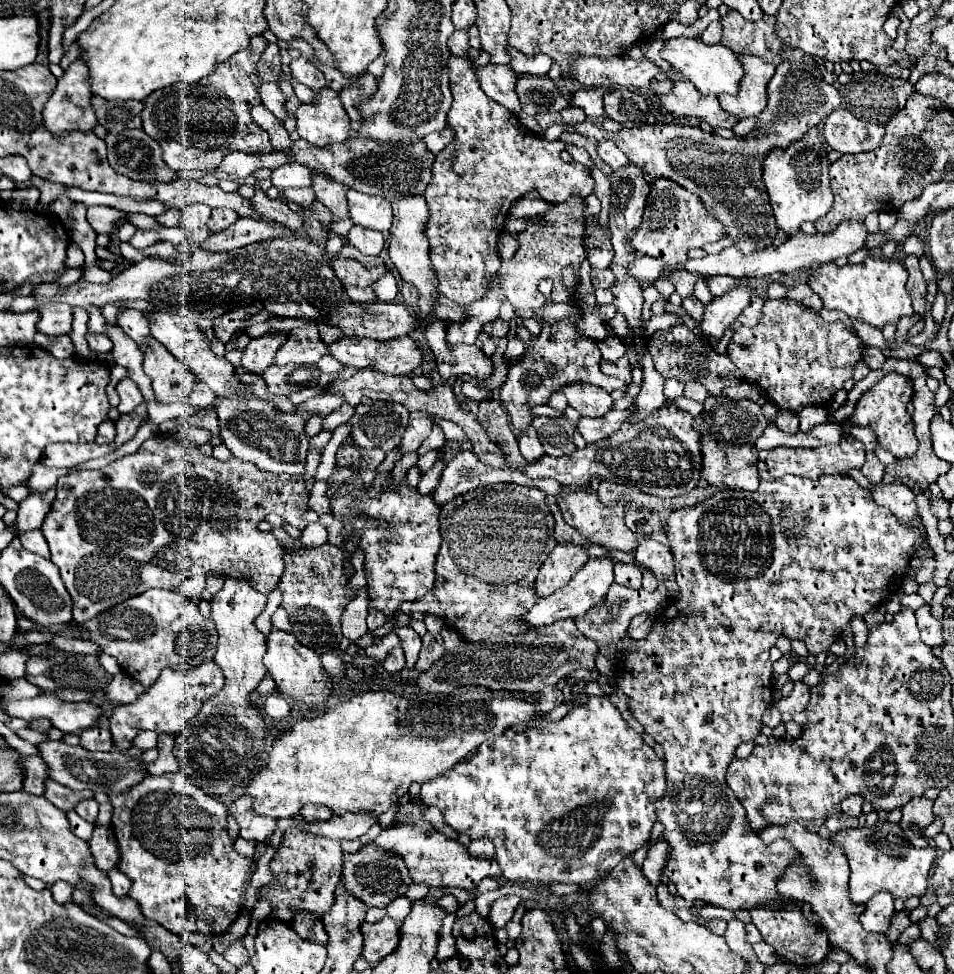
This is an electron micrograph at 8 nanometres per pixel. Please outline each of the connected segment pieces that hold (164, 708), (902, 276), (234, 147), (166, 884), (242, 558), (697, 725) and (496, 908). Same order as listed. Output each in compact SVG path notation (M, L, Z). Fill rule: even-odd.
M206 661L202 665L190 667L188 671L180 671L176 667L166 667L158 681L138 697L138 701L130 705L118 705L110 717L110 733L112 743L120 751L128 751L132 747L134 737L140 731L156 731L158 735L178 735L190 723L190 719L200 711L202 701L218 693L224 685L222 671L214 661Z
M866 257L866 261L860 265L844 265L844 267L838 267L834 263L820 265L812 273L808 285L822 299L826 309L844 311L852 319L882 329L888 323L896 325L898 319L904 315L914 315L912 301L904 289L906 281L908 271L898 261L882 257Z
M256 35L246 49L226 59L216 67L212 75L200 79L198 83L176 83L146 97L142 111L144 131L158 141L168 167L172 167L174 171L212 171L220 165L226 153L272 151L268 135L250 117L250 109L254 105L260 105L258 87L262 81L256 75L256 63L264 47L266 39L262 35Z
M166 773L166 775L160 775L160 777L146 777L146 781L134 785L128 793L122 793L122 795L110 795L110 801L114 805L114 815L112 815L112 829L114 829L114 835L116 835L116 841L118 841L118 849L120 849L120 861L118 861L118 869L122 873L126 873L130 879L132 879L132 889L130 889L130 897L136 899L140 905L142 905L142 911L148 919L154 919L158 923L164 923L164 927L168 931L174 931L180 935L180 927L182 927L182 935L184 933L190 933L190 903L192 901L212 901L212 909L222 909L222 913L238 913L240 911L240 895L242 895L242 887L244 887L244 881L250 873L250 861L242 855L238 855L232 847L232 841L228 835L226 828L226 807L208 797L202 789L198 789L196 785L190 783L190 779L186 779L182 773ZM206 841L212 841L208 851L204 853L198 853L198 845L206 845Z
M164 433L152 435L136 453L126 455L104 469L72 471L58 481L56 493L56 501L42 525L42 533L48 541L52 563L60 569L66 589L74 599L74 619L80 623L148 589L160 587L174 591L194 575L214 573L244 579L252 583L256 591L268 595L284 573L284 549L274 535L262 533L258 523L262 523L268 513L277 513L283 519L290 517L289 524L303 531L307 522L302 516L310 511L310 491L306 489L304 477L264 473L254 463L244 463L236 457L218 461L202 455L194 443L166 441ZM202 517L228 517L228 525L202 525L196 537L196 547L192 547L190 535L186 533L190 531L190 521L202 521ZM226 541L230 541L230 557L226 557Z
M786 475L782 479L774 481L760 481L760 487L756 491L732 491L724 489L714 493L712 497L704 499L702 503L694 507L684 507L666 519L666 535L670 539L670 551L674 553L674 565L676 565L676 583L678 583L678 597L670 599L664 607L664 611L654 619L654 625L650 633L634 641L632 649L626 651L624 661L616 665L616 685L626 693L628 697L628 709L634 715L636 721L644 727L648 735L656 739L656 743L664 749L664 761L666 761L666 793L658 801L654 801L656 807L656 819L664 825L662 839L668 843L668 861L662 869L662 873L678 887L678 895L686 901L706 901L714 907L740 911L740 909L752 909L756 903L766 903L770 907L774 905L786 905L788 899L780 897L776 891L776 883L782 877L784 869L790 865L790 861L798 859L796 849L784 841L778 839L774 843L764 843L748 825L746 811L742 809L742 803L738 797L734 797L734 791L726 785L726 769L730 761L734 759L734 751L744 741L754 741L762 727L762 713L772 705L772 663L768 661L770 649L776 645L778 637L788 637L790 641L798 639L804 641L808 651L812 655L826 653L830 645L840 637L844 627L850 623L854 615L864 617L872 607L880 605L886 597L890 599L896 591L896 585L900 585L902 575L906 575L908 563L912 559L912 545L926 537L926 531L922 529L910 529L898 523L898 519L882 505L876 505L870 497L870 491L862 489L854 479L848 475L822 475L820 479L804 479Z
M504 895L500 897L498 901L494 901L492 909L490 909L490 917L488 921L492 923L494 929L502 929L506 927L506 923L512 919L516 907L520 903L520 897L518 895Z

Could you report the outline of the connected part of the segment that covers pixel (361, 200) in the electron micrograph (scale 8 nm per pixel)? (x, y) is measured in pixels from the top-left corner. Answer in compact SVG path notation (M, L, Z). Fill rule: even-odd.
M348 189L348 209L350 209L350 219L356 225L370 227L376 231L388 231L392 225L390 201L382 197L364 195L354 189Z

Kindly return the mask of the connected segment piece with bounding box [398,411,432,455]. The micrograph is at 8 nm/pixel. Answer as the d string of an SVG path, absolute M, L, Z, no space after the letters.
M420 411L410 413L408 429L406 429L406 433L404 433L404 437L402 437L400 445L398 445L400 455L416 451L422 445L422 441L430 435L430 429L432 429L432 421L430 421L430 417L426 413L420 413Z

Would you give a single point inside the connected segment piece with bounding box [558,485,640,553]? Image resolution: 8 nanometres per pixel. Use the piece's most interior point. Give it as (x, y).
(581, 508)

